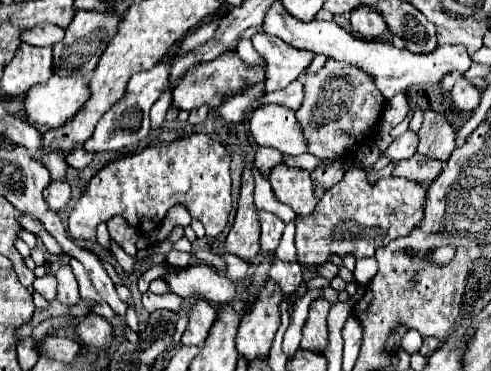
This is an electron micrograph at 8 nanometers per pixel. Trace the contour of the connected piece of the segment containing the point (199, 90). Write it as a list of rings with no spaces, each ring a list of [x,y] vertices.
[[[226,52],[212,62],[194,66],[190,70],[190,74],[186,74],[176,84],[176,88],[172,92],[172,104],[178,110],[194,110],[200,106],[218,108],[220,104],[226,102],[226,98],[232,98],[234,94],[240,94],[242,90],[248,90],[250,86],[254,86],[254,82],[264,82],[264,80],[266,80],[266,64],[246,66],[246,62],[242,62],[236,52]]]

